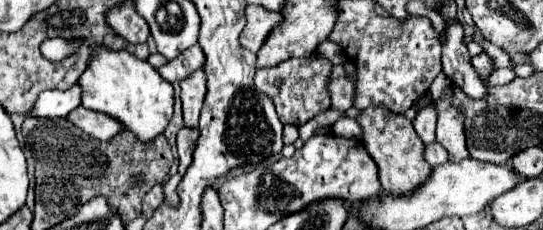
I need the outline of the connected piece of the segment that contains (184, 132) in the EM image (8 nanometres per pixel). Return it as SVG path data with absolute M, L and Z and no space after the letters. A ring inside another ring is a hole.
M182 128L176 136L178 156L180 156L180 168L178 168L180 176L184 176L186 168L192 164L192 154L194 154L194 148L196 148L196 140L198 140L198 130L190 130L190 128Z

